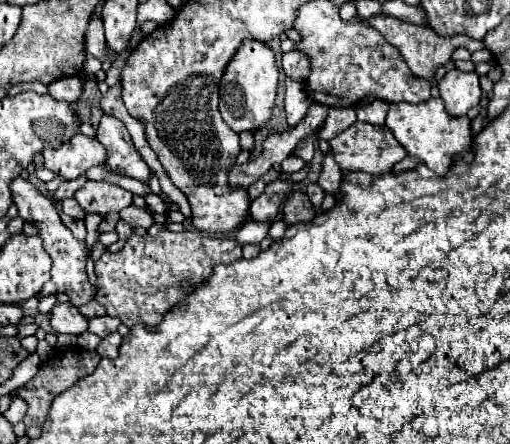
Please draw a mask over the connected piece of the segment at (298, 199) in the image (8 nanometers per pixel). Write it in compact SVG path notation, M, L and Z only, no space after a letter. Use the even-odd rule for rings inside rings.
M293 191L289 195L289 199L283 205L283 219L287 225L295 225L295 223L307 223L315 217L315 209L309 201L309 197L303 191Z

